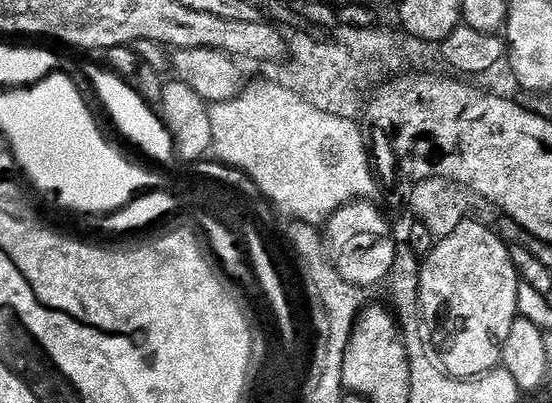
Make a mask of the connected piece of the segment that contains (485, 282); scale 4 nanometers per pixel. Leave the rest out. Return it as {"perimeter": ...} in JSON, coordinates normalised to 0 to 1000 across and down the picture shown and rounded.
{"perimeter":[[[842,541],[812,586],[788,598],[783,628],[761,660],[761,749],[781,801],[788,891],[797,913],[822,940],[859,943],[908,911],[924,809],[938,792],[938,710],[944,685],[926,650],[922,608],[913,608],[888,568],[855,541]]]}

